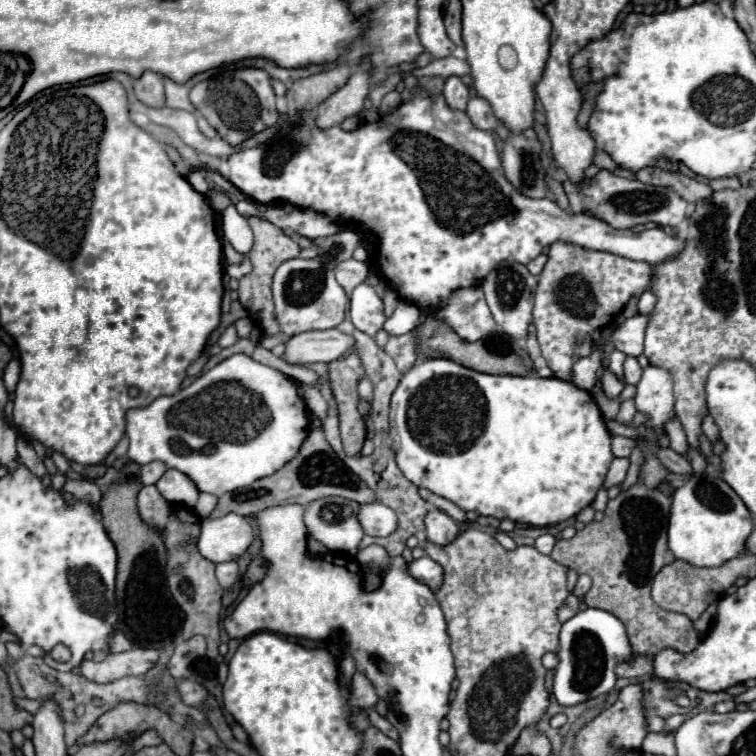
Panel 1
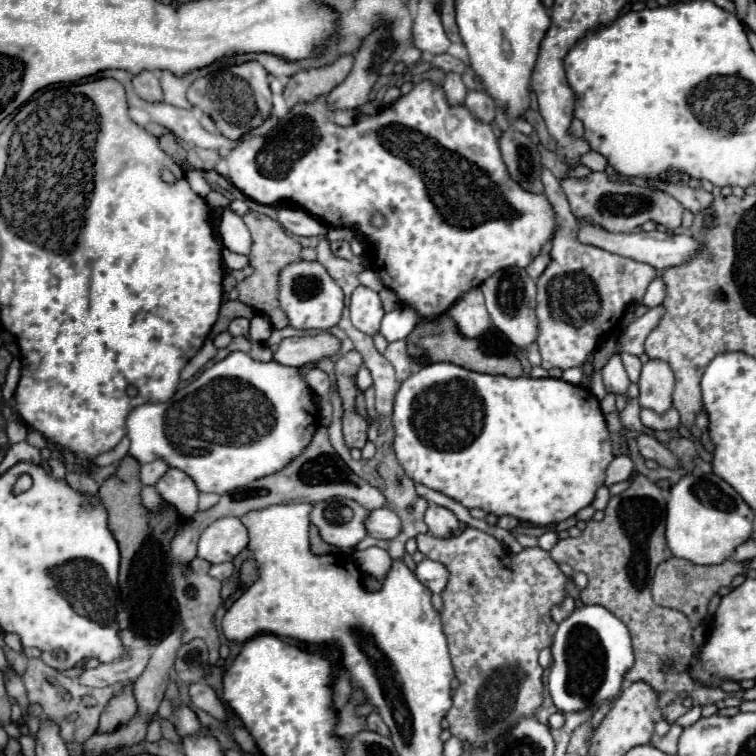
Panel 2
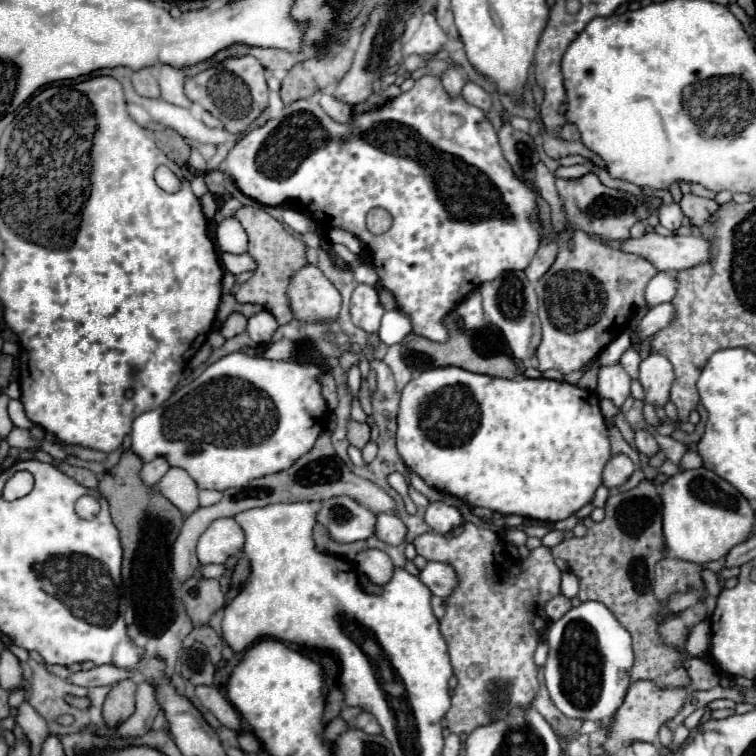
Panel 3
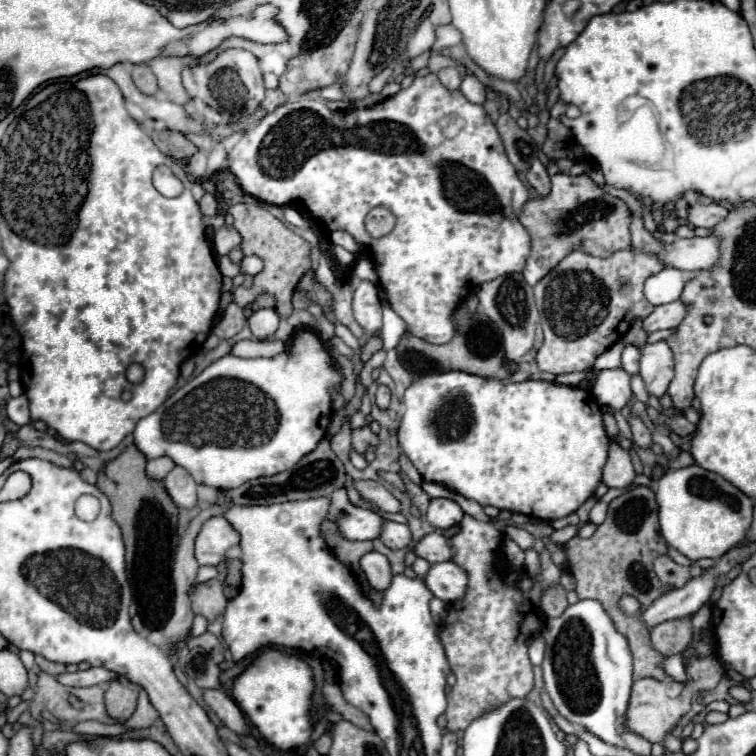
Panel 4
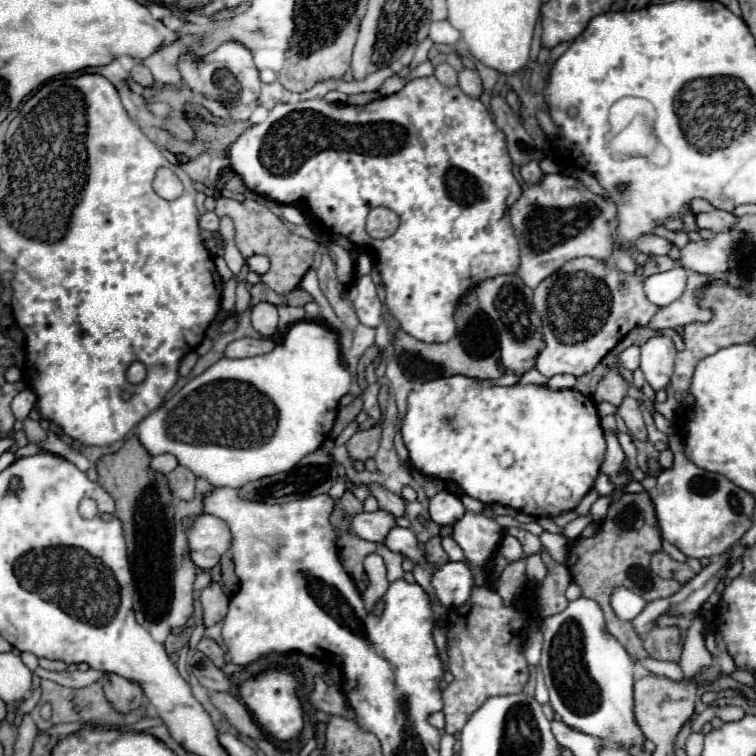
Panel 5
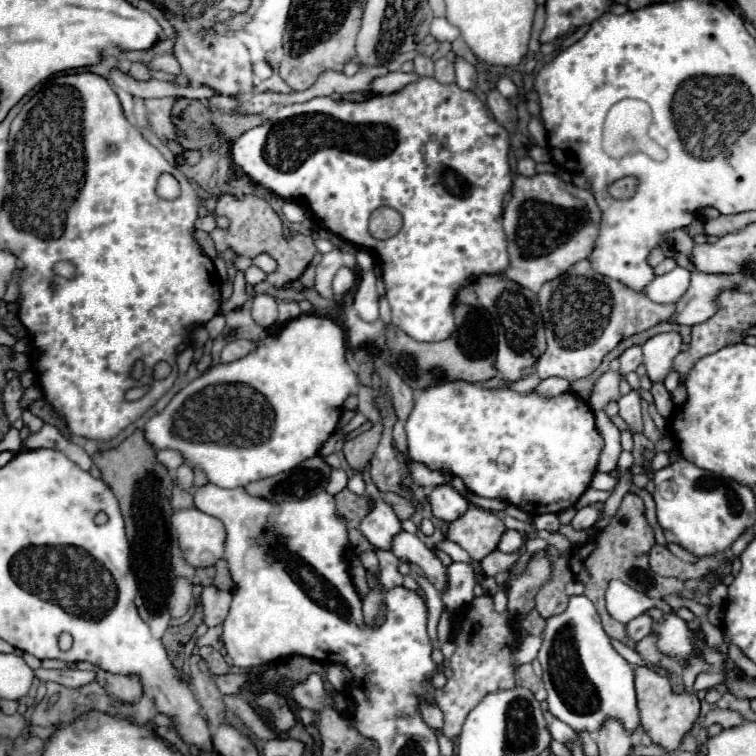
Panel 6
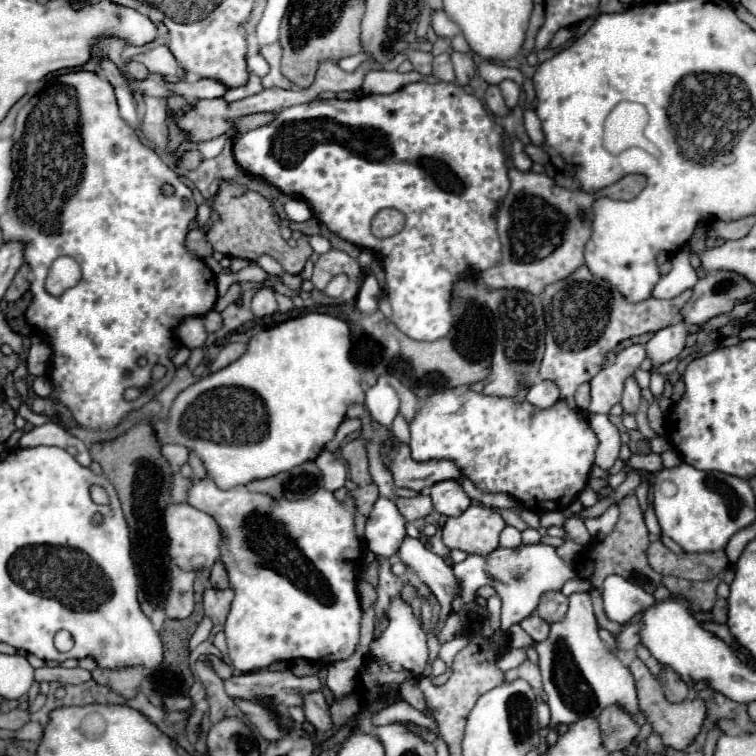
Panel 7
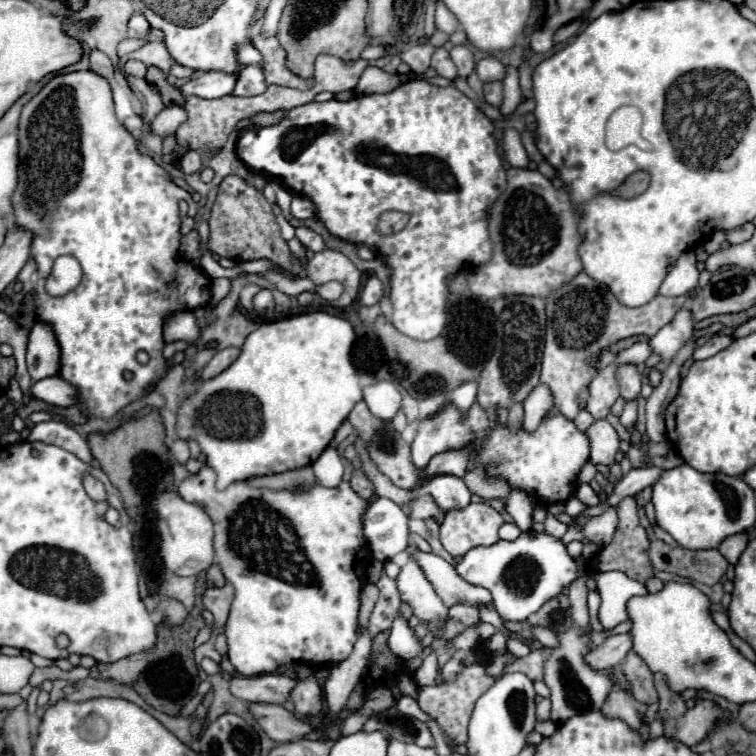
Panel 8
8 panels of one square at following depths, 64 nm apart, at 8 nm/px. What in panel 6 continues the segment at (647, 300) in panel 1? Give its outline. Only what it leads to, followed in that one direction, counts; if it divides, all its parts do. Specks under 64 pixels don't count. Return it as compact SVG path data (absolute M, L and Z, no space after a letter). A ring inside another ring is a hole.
M676 264L674 270L670 270L668 274L656 276L646 290L646 296L654 302L660 304L668 304L668 302L676 302L682 298L682 294L688 290L690 286L690 270Z

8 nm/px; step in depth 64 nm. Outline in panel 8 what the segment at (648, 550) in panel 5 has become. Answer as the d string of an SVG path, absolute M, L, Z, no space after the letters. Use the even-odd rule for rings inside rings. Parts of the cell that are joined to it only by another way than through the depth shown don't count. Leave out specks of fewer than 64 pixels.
M624 498L618 506L618 528L616 528L616 534L614 534L614 540L610 546L602 548L600 554L592 560L594 562L594 570L596 572L606 572L606 570L620 570L624 574L628 574L630 578L636 578L638 582L646 582L650 576L652 576L652 564L650 564L650 558L648 558L648 546L650 546L650 540L646 536L646 530L640 526L640 520L638 520L638 508L636 508L636 502L634 498Z

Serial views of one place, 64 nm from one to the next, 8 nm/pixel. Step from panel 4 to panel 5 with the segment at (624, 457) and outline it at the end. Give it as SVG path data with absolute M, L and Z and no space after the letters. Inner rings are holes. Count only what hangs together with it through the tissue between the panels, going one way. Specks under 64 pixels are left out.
M606 430L604 436L606 436L608 448L606 448L606 454L604 454L604 462L602 462L602 466L600 466L600 472L604 472L606 476L610 476L612 482L614 482L616 486L620 486L620 484L626 480L626 476L624 476L624 472L622 472L624 452L622 452L622 448L620 448L620 444L618 444L618 436L616 436L614 432L608 432L608 430Z

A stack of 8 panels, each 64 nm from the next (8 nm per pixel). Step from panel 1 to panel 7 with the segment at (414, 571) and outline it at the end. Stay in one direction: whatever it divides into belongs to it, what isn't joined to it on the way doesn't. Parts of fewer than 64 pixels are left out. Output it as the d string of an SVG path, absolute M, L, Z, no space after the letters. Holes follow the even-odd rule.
M520 544L516 548L502 548L498 546L496 550L488 554L468 554L468 558L460 564L452 566L454 576L462 584L462 594L452 602L454 610L460 610L466 602L474 600L474 592L480 586L490 586L496 590L498 598L502 600L502 632L508 632L512 624L518 624L520 620L528 618L530 614L536 612L542 594L562 590L562 586L570 580L576 578L576 568L572 562L564 560L558 556L556 548L550 544Z

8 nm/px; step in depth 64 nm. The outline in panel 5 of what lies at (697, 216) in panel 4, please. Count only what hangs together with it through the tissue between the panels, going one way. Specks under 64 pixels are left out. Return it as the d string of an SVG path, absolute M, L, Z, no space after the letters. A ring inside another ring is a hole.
M714 210L714 212L708 212L708 214L696 214L696 224L700 228L712 230L714 234L730 230L736 222L738 222L738 218L730 212L724 212L724 210Z

